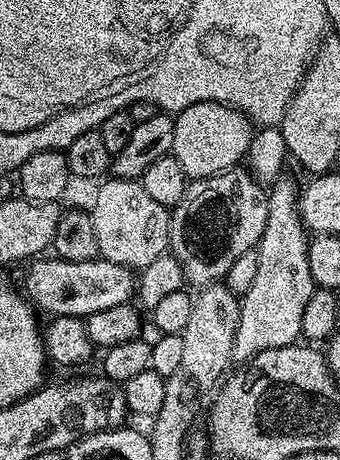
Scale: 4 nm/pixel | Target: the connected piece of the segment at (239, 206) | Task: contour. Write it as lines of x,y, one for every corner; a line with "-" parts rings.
237,167
222,171
218,175
195,178
180,202
171,210
168,227
170,252
178,259
185,282
189,286
205,287
213,286
221,279
227,278
230,267
234,267
234,259
238,259
238,255
246,255
246,251
259,245
260,236
266,227
267,210
265,186
255,180
247,168

